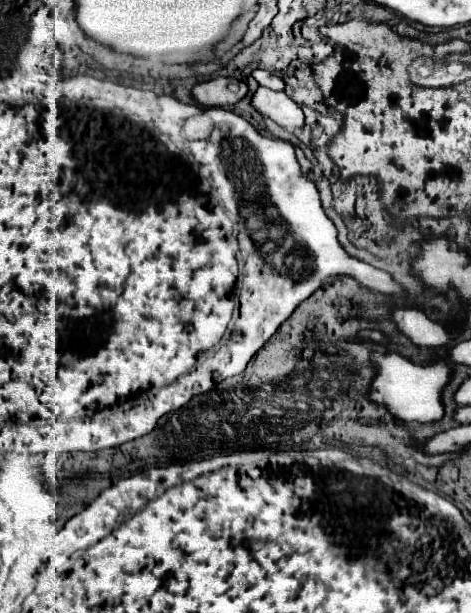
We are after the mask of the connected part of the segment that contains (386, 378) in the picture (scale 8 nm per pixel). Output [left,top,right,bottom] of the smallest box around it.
[369,353,451,425]

